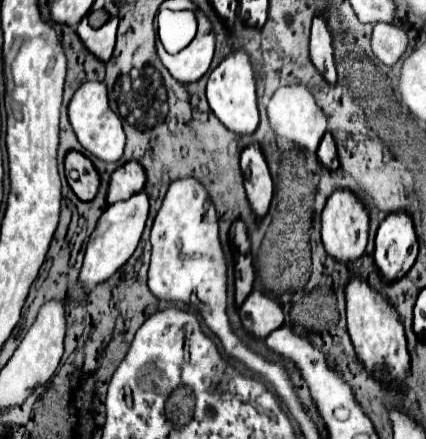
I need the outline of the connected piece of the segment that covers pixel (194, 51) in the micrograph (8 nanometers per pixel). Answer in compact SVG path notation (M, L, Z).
M196 33L192 43L176 55L166 53L166 49L158 41L158 55L170 75L180 83L198 81L210 69L214 55L214 33Z

